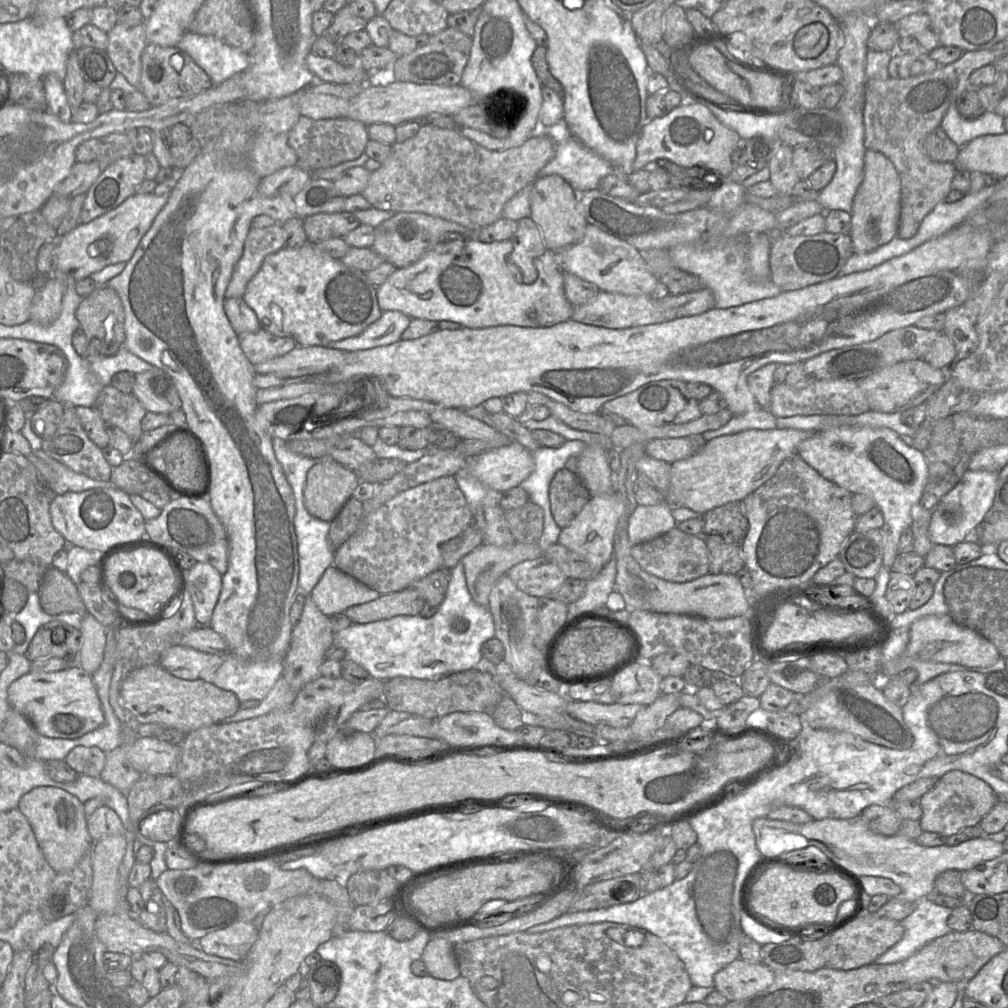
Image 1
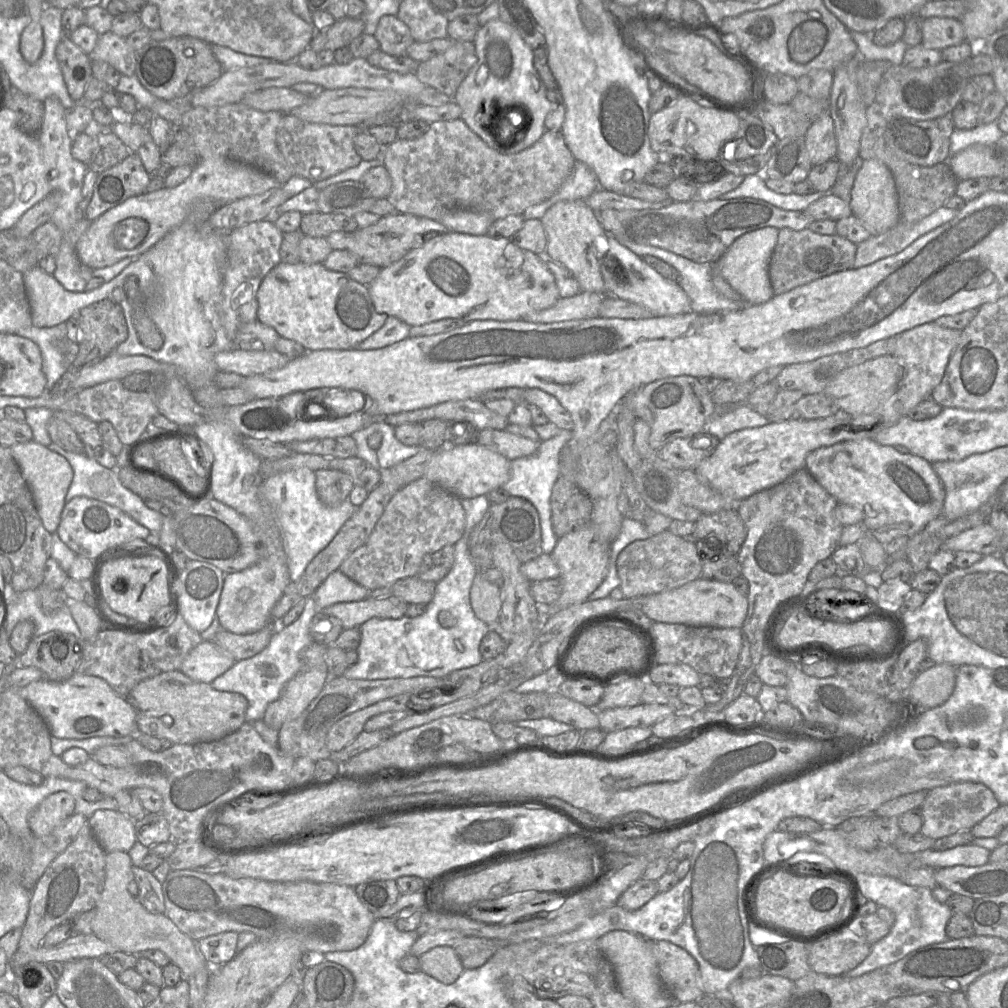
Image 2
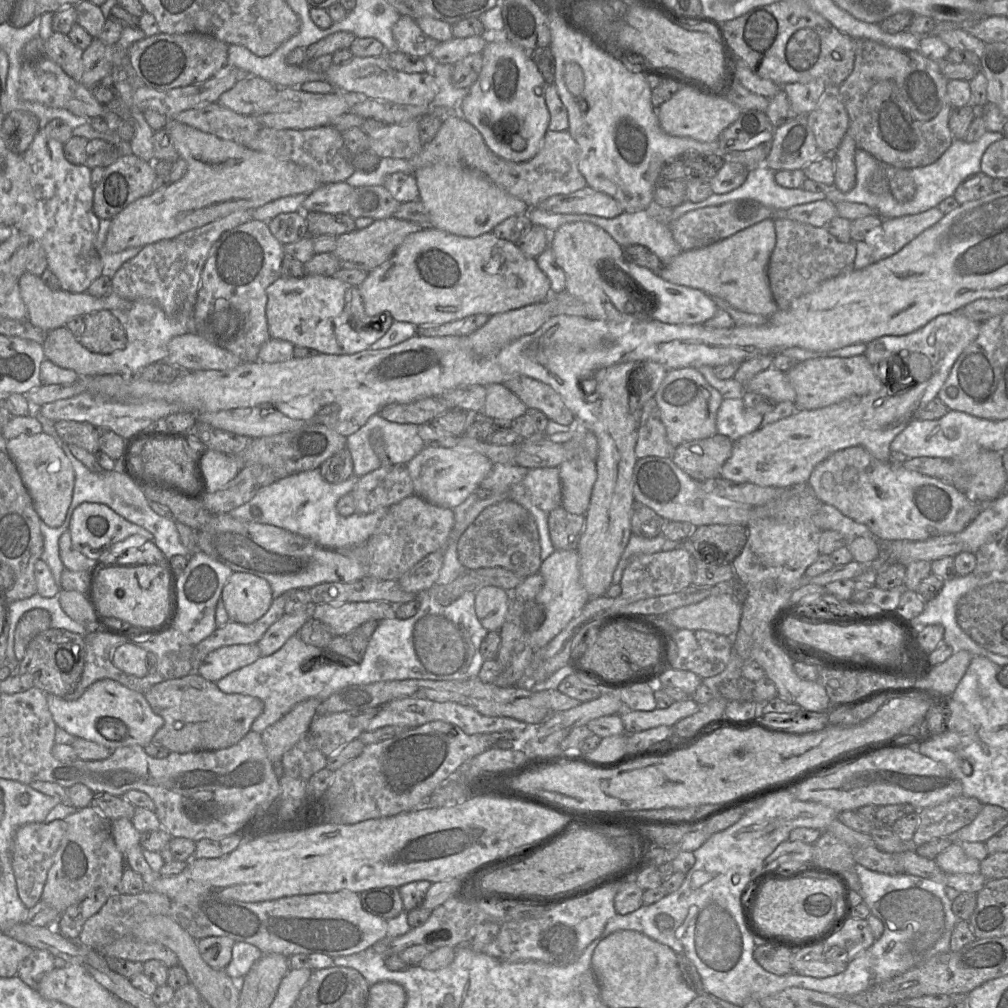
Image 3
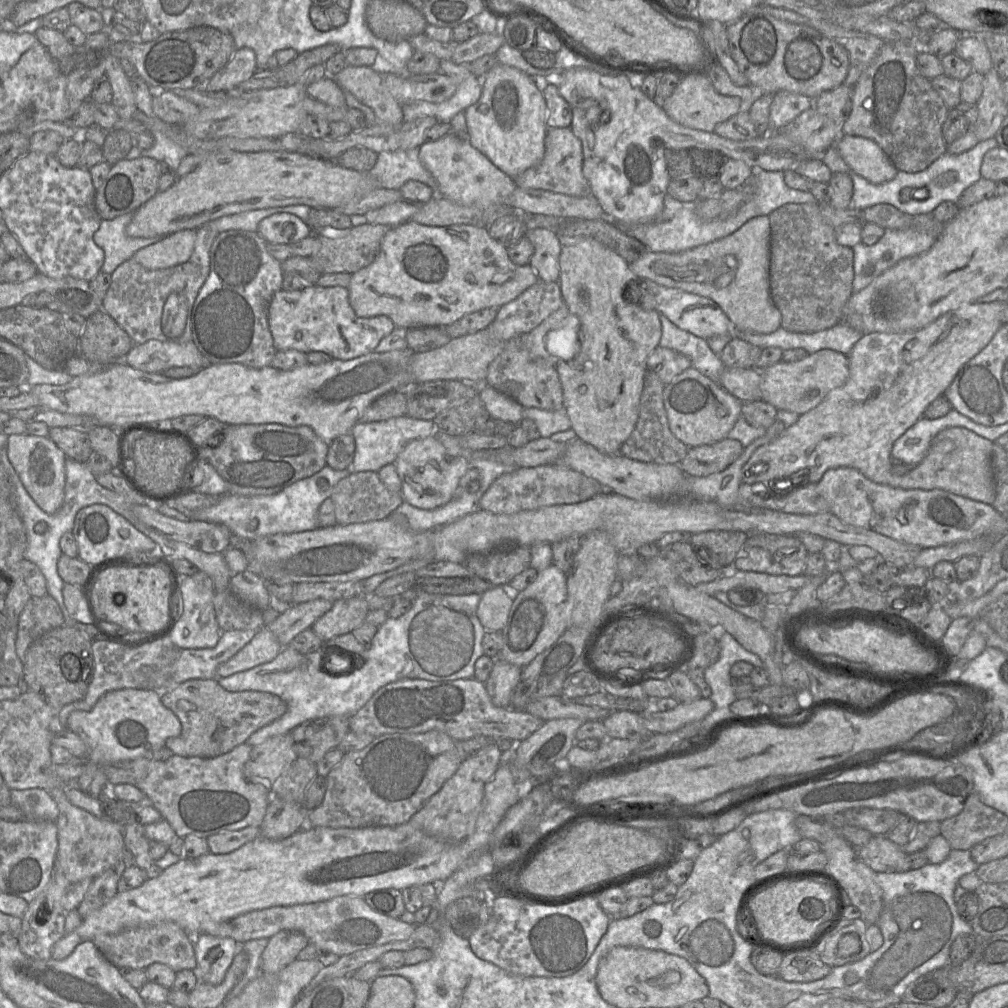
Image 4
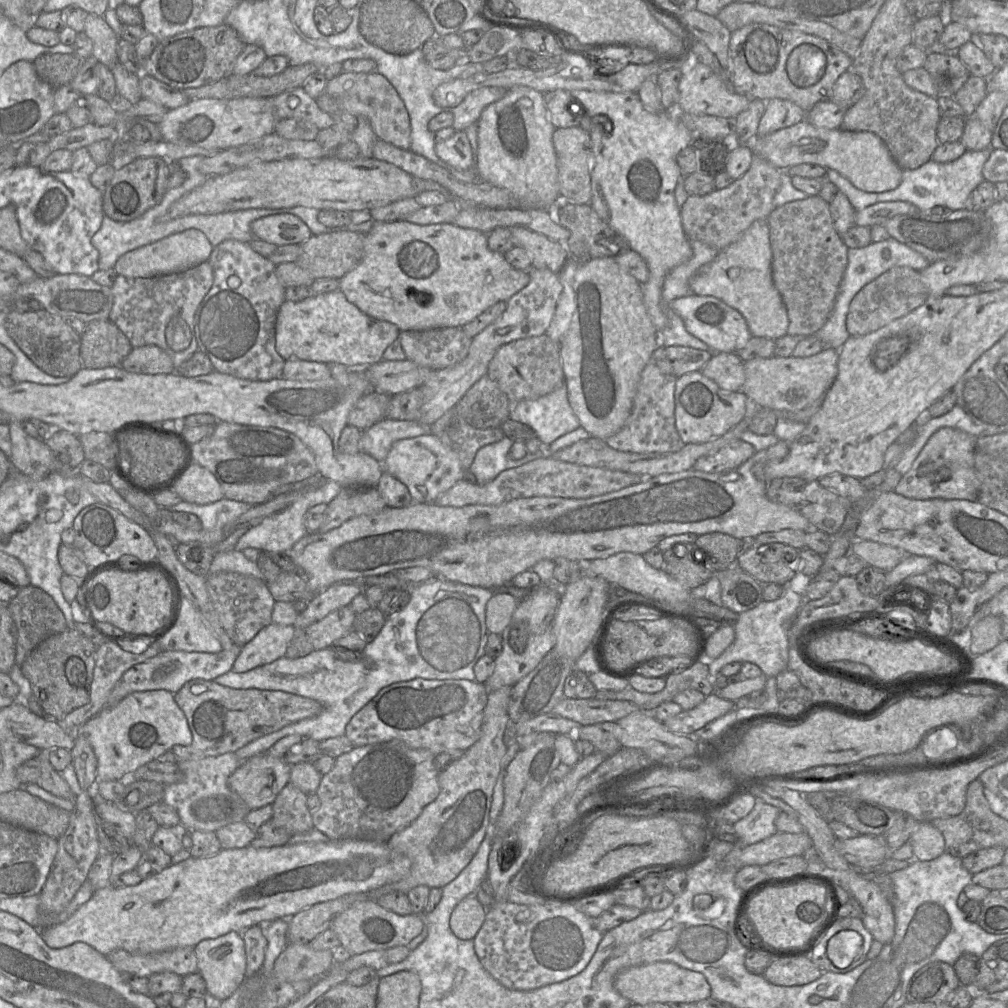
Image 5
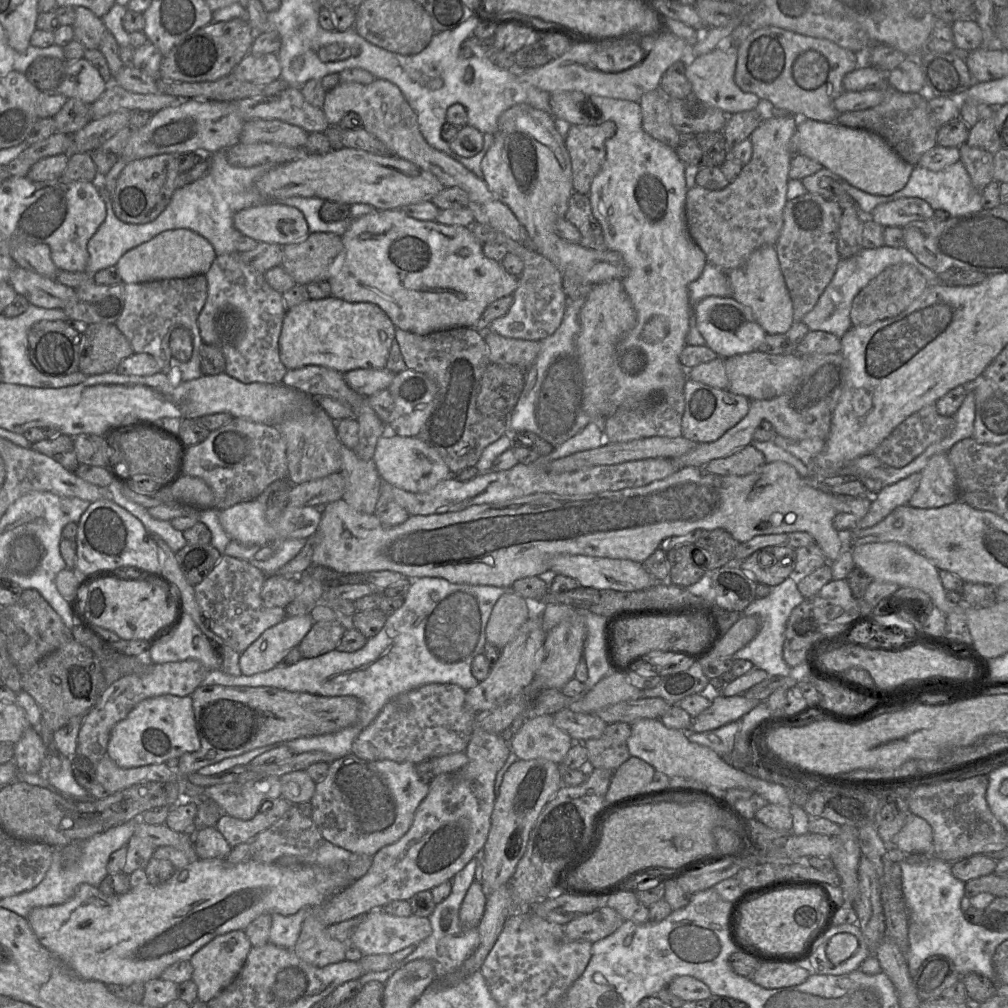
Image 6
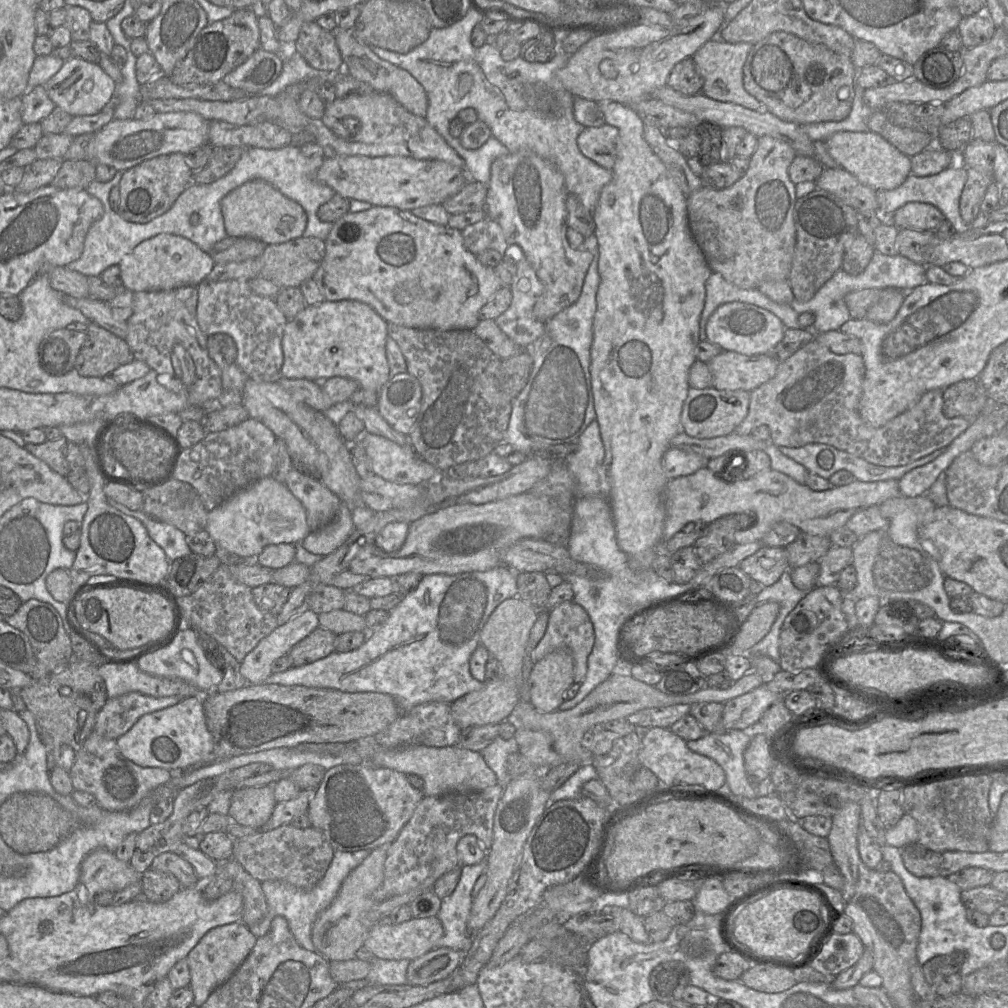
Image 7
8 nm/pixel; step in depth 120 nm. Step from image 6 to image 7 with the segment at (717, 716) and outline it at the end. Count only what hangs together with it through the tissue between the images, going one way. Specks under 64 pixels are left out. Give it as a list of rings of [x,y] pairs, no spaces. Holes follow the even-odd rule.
[[[766,685],[724,703],[722,722],[726,730],[751,730],[775,702],[784,701],[786,693],[776,693]]]

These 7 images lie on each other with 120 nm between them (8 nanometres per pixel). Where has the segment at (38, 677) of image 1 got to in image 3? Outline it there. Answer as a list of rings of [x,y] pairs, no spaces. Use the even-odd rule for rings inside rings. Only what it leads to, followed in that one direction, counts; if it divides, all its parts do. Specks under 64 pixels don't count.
[[[112,679],[94,682],[77,700],[66,700],[53,694],[47,694],[46,697],[49,711],[58,727],[75,737],[101,744],[111,751],[132,745],[144,747],[164,724],[164,719],[152,710],[143,693]]]

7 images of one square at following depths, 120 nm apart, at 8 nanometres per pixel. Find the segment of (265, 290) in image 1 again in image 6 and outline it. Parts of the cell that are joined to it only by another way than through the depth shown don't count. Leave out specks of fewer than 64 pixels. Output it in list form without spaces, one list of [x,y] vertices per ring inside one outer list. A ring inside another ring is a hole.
[[[333,296],[309,299],[288,308],[279,337],[279,354],[287,370],[307,365],[332,368],[340,373],[354,369],[385,368],[396,327],[377,305],[347,302]]]

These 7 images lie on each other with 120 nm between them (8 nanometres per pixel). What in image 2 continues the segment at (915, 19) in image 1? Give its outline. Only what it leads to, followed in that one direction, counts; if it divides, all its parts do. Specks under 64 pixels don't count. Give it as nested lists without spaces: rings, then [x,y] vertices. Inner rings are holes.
[[[928,17],[923,18],[922,45],[926,48],[943,50],[966,41],[961,22],[954,18]]]

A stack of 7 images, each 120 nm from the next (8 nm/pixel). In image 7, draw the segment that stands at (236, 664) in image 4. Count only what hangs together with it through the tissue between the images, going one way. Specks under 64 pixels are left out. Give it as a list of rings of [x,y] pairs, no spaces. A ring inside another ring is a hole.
[[[308,609],[264,637],[241,662],[240,673],[252,685],[260,685],[272,674],[272,663],[319,627],[318,614]]]

